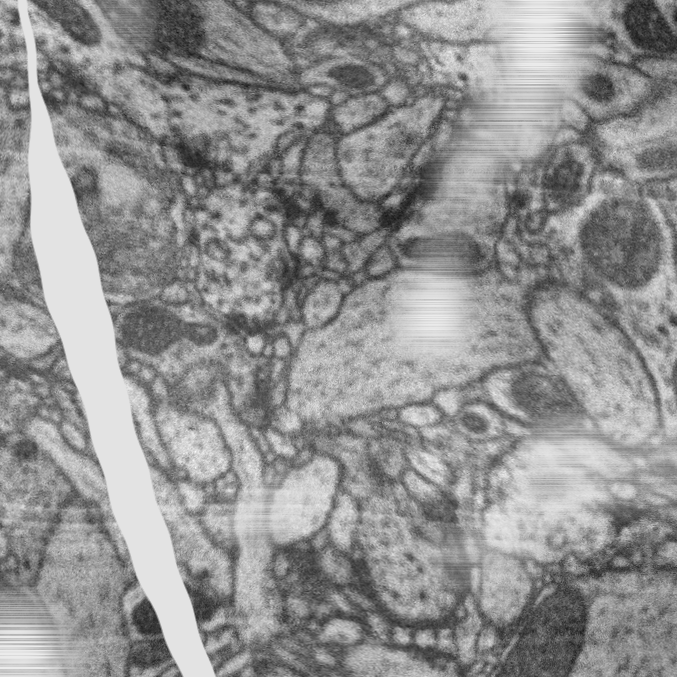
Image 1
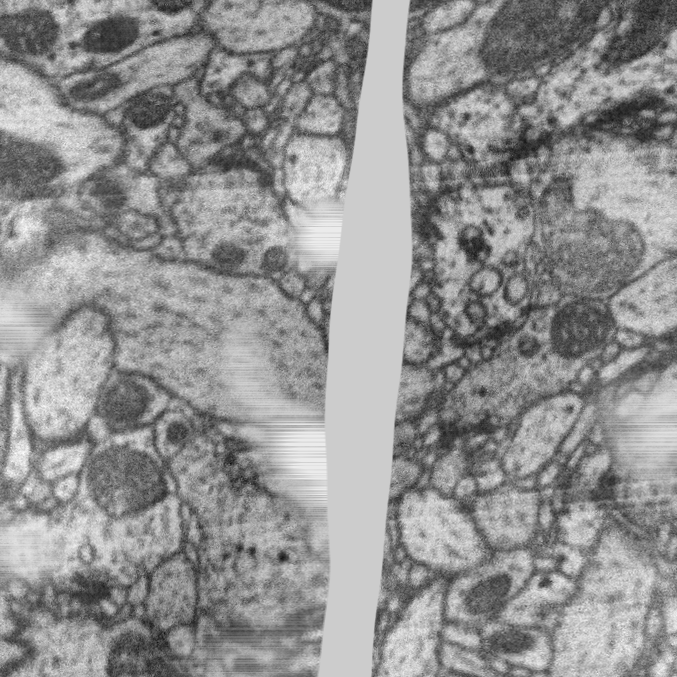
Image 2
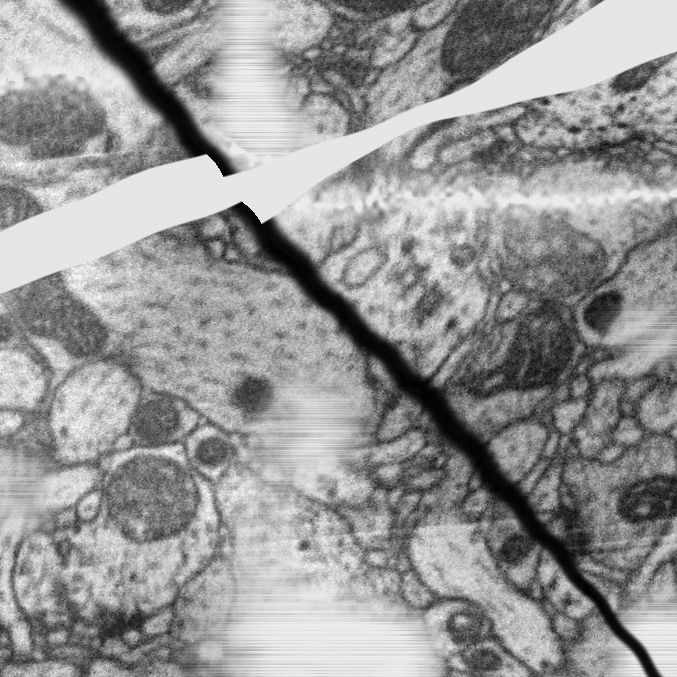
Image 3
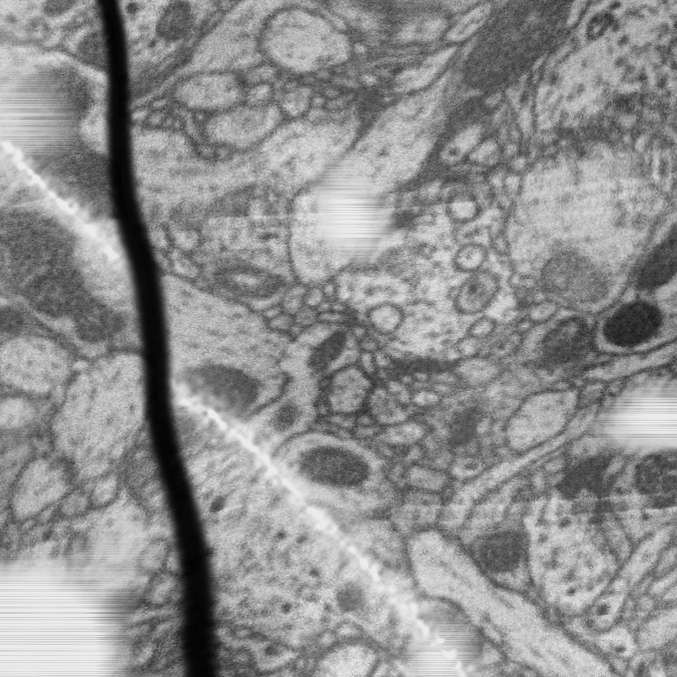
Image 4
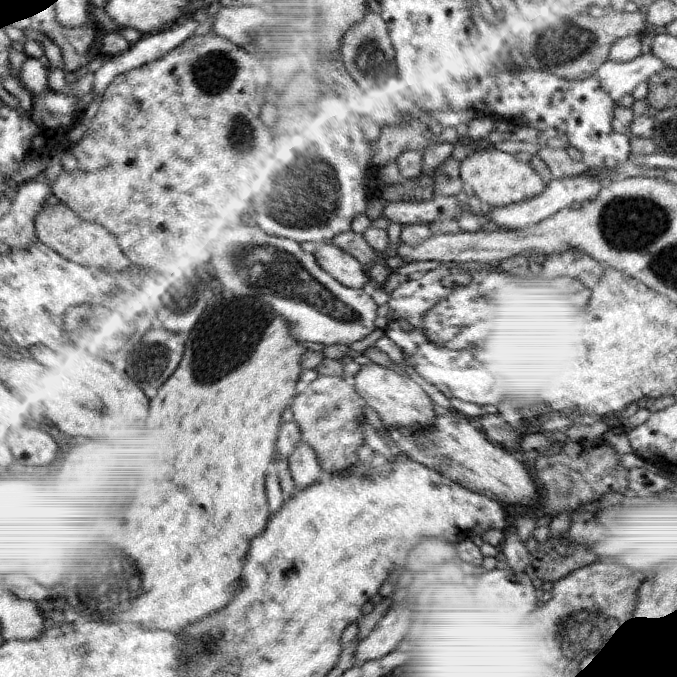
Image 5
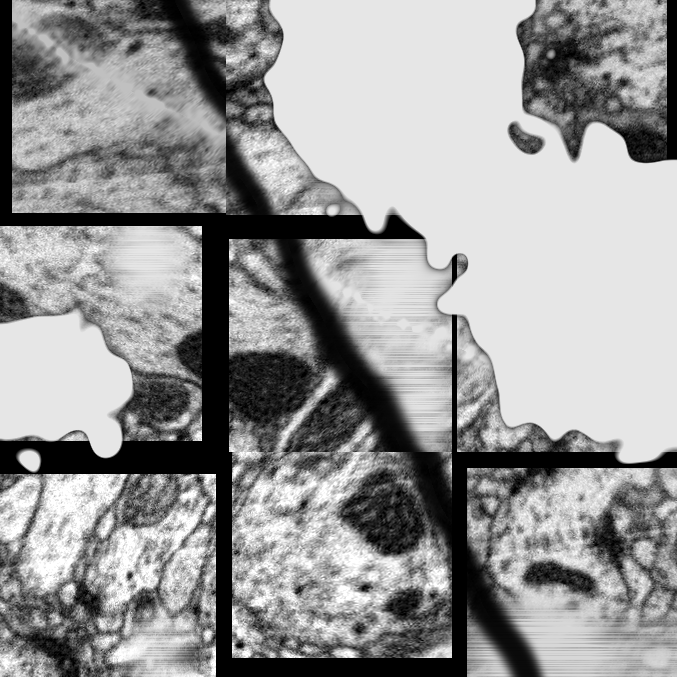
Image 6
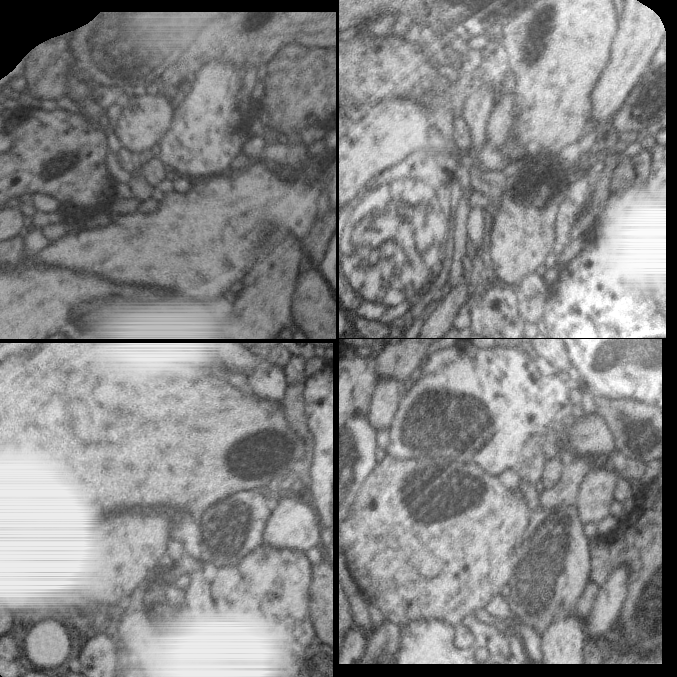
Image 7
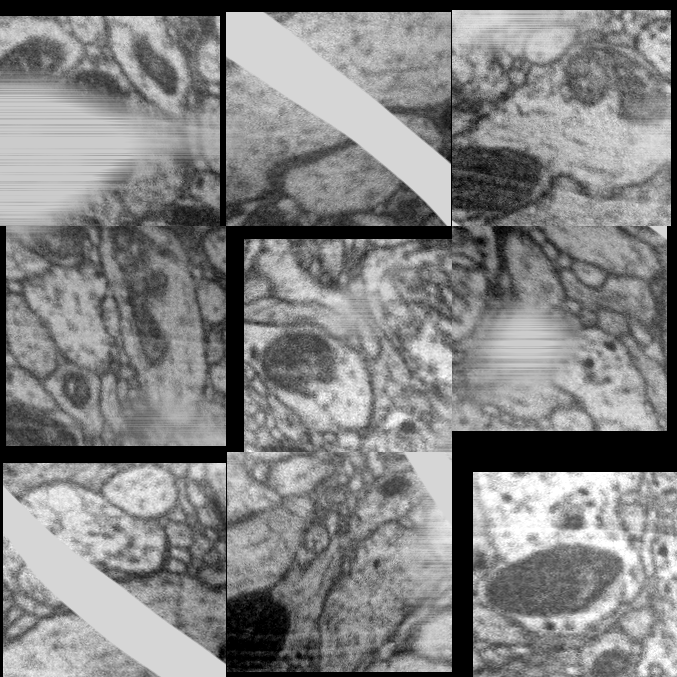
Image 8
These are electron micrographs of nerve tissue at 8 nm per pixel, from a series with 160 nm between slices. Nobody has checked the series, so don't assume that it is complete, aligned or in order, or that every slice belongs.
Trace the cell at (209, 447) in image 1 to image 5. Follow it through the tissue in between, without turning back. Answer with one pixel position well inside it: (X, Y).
(499, 178)

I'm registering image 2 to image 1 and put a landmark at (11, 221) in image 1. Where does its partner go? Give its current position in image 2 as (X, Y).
(655, 214)

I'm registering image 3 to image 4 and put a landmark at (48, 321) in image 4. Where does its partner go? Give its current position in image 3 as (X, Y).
(35, 342)

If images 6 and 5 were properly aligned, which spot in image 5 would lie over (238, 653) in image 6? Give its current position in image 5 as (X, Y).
(57, 103)

